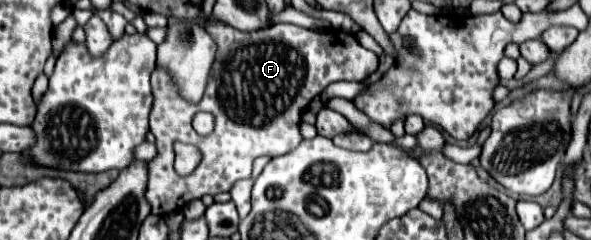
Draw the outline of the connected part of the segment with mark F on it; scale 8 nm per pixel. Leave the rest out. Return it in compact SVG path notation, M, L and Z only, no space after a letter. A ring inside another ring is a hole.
M216 23L206 27L212 33L218 53L210 69L210 79L200 103L188 103L180 97L178 89L172 85L158 85L156 75L170 75L166 67L156 67L152 73L152 93L154 93L154 113L149 117L150 132L156 133L158 157L148 163L148 185L146 201L152 207L152 215L166 215L170 211L182 209L188 201L200 199L204 195L216 195L228 191L236 181L252 177L252 161L260 155L286 155L302 143L300 133L300 115L310 105L310 101L320 95L334 81L364 81L378 69L378 57L364 49L358 39L344 31L312 31L298 25L278 23L254 33L242 33L228 25ZM198 111L212 111L216 117L216 127L212 135L198 135L192 129L192 117ZM174 141L196 145L202 151L202 163L188 177L178 177L174 171Z

